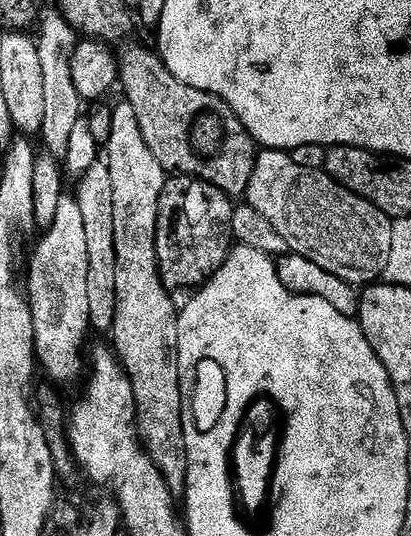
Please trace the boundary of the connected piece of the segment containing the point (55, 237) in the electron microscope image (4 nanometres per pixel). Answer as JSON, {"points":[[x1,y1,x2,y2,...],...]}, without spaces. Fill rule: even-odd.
{"points":[[65,193,58,201,58,213,41,235,44,236,37,241,28,263,26,286,28,307,34,321,36,357,43,374,45,371,53,384,76,383,80,374,82,379,86,371,84,338,90,335,92,322,86,286,90,277,90,253,86,253,86,225,75,194]]}

